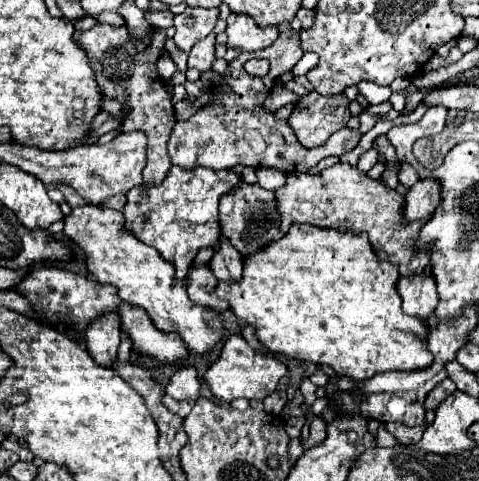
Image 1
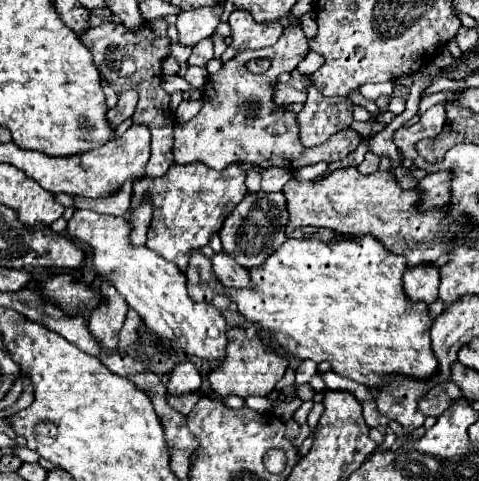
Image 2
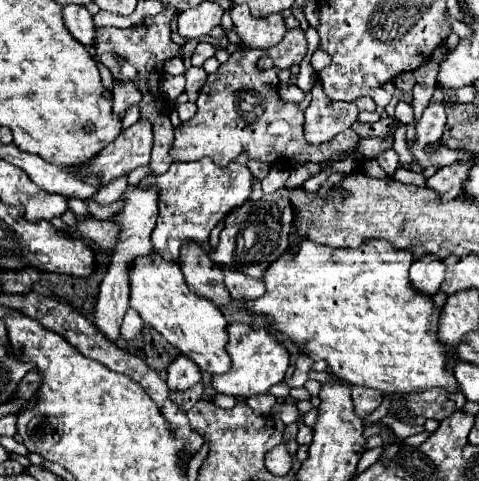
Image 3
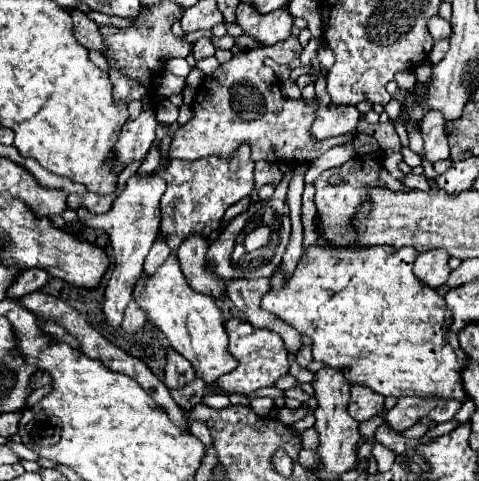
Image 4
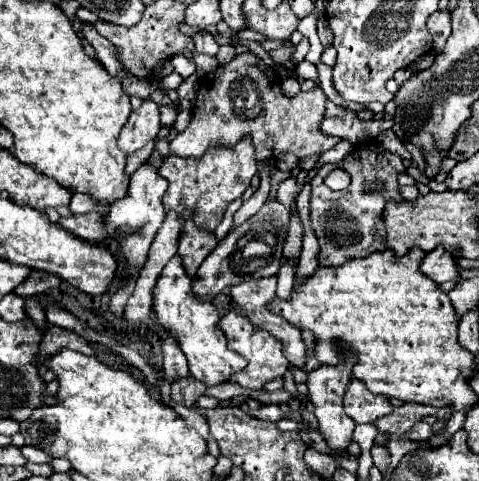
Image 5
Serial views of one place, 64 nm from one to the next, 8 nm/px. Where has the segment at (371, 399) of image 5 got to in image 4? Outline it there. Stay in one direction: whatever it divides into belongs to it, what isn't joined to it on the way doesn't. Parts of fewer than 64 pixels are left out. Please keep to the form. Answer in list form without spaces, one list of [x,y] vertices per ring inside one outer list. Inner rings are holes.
[[[354,384],[350,390],[350,400],[348,400],[348,412],[354,420],[366,422],[374,416],[378,416],[384,410],[384,396],[364,388],[362,384]]]

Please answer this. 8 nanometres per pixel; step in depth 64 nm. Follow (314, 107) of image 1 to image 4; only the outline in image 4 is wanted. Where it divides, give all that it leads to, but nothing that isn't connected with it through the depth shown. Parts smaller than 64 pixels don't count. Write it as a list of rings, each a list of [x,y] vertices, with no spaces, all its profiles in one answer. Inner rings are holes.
[[[316,80],[316,96],[318,96],[318,116],[312,124],[312,134],[316,140],[340,136],[340,134],[356,134],[360,112],[354,106],[334,104],[326,92],[326,80]]]

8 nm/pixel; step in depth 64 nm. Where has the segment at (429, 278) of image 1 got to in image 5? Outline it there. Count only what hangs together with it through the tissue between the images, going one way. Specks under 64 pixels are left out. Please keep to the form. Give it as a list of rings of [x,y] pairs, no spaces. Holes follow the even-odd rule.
[[[442,244],[436,246],[436,250],[432,250],[432,252],[424,258],[420,270],[422,270],[428,278],[432,278],[434,282],[438,282],[438,284],[448,282],[448,280],[456,280],[456,278],[460,276],[452,252],[446,250]]]

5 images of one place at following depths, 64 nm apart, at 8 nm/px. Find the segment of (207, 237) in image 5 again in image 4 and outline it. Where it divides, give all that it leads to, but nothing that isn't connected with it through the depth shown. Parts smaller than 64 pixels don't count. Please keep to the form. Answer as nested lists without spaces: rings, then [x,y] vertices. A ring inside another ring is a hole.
[[[188,236],[188,240],[180,244],[180,252],[176,252],[176,256],[180,260],[186,280],[196,292],[220,298],[224,292],[224,282],[206,268],[208,246],[210,244],[204,236]]]

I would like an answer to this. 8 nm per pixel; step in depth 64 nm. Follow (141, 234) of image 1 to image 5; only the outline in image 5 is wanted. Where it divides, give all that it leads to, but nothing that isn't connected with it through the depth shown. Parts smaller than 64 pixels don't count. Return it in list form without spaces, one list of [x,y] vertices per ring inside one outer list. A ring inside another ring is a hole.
[[[244,136],[234,146],[212,144],[200,158],[180,158],[170,154],[164,158],[158,172],[168,180],[168,190],[164,194],[166,210],[176,210],[182,214],[184,208],[190,208],[194,212],[194,222],[200,228],[214,230],[222,222],[226,206],[240,198],[250,186],[250,178],[258,172],[258,162],[254,158],[250,136]]]

